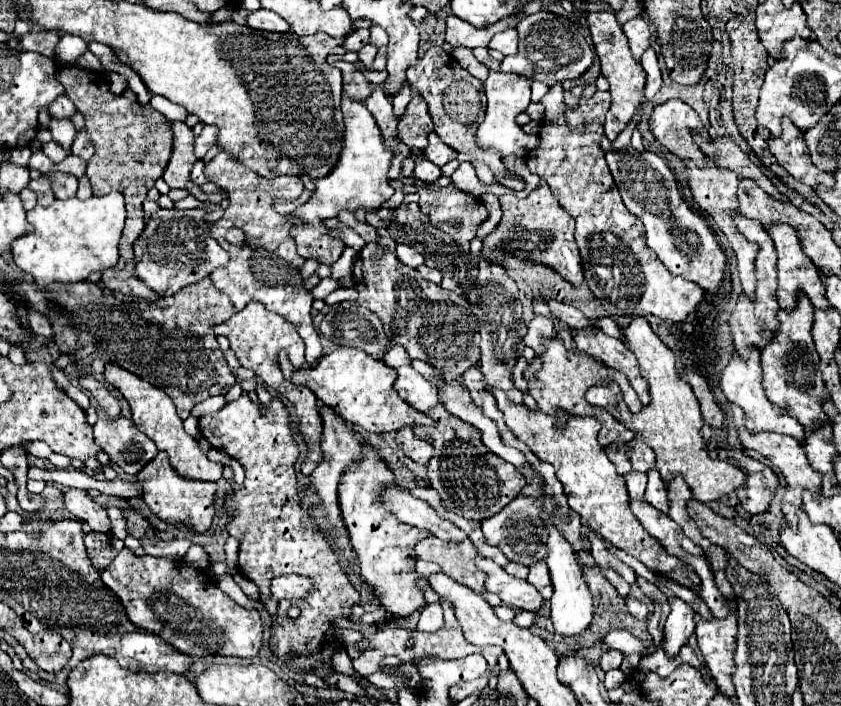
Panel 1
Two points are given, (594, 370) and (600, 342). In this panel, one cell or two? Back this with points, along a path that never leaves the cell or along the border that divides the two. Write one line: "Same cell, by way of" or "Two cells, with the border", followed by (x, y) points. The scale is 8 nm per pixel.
Two cells, with the border (576, 348), (595, 357), (598, 361), (603, 361), (604, 365), (624, 373), (628, 377), (630, 385), (636, 390), (643, 405)

